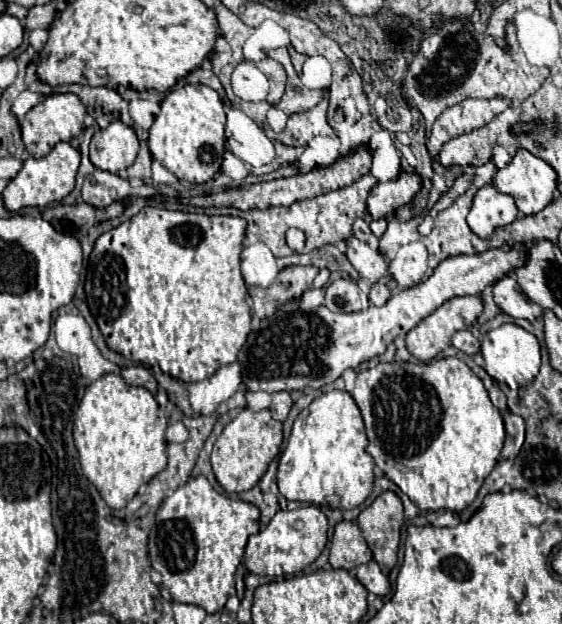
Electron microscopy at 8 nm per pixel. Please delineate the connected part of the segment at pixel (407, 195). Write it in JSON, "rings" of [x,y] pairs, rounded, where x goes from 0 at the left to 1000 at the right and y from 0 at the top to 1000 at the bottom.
{"rings":[[[712,276],[701,288],[665,298],[655,317],[655,337],[665,353],[701,343],[708,333],[733,327],[751,301],[751,285],[740,276]]]}

